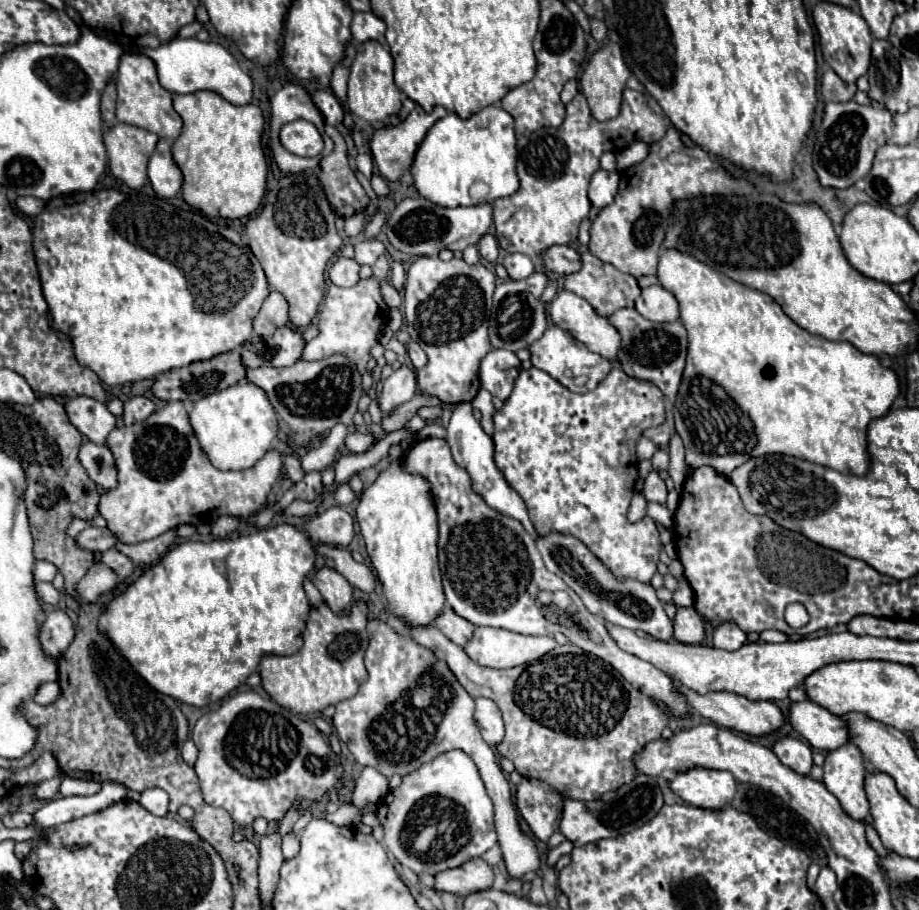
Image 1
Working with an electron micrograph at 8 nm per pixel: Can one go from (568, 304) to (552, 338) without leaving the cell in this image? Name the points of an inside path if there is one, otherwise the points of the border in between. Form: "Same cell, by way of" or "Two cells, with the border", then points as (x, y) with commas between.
Two cells, with the border (549, 323), (560, 327), (560, 330), (568, 331), (572, 338), (583, 343), (589, 351), (597, 353), (597, 355), (601, 355), (601, 357), (612, 362)

